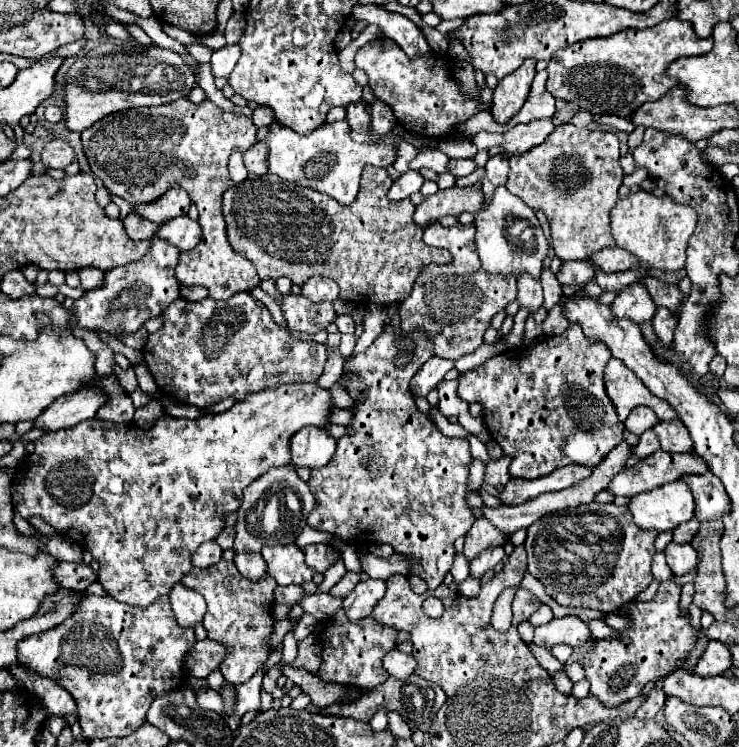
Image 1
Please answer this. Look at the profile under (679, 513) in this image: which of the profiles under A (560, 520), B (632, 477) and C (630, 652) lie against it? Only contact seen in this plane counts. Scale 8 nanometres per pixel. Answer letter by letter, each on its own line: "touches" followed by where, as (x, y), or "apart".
A: touches (638, 525)
B: touches (656, 487)
C: apart

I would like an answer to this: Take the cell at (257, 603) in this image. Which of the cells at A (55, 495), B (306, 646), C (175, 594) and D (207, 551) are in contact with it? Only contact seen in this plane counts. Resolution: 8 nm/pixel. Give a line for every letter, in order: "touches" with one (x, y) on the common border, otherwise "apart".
A: touches (185, 574)
B: apart
C: touches (201, 595)
D: touches (209, 566)

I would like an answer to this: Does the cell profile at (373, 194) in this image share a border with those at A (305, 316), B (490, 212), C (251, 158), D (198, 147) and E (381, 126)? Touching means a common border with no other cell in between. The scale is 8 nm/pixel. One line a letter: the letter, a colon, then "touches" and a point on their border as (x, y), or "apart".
A: touches (268, 279)
B: apart
C: touches (259, 175)
D: touches (229, 240)
E: apart

